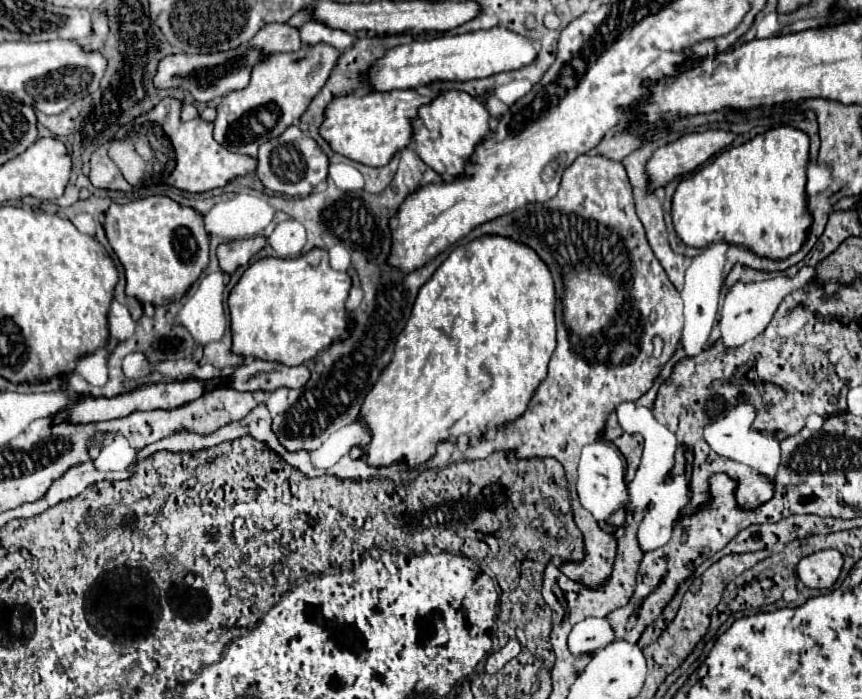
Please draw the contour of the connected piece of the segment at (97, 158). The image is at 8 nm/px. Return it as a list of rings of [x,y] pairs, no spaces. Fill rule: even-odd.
[[[101,146],[91,154],[91,174],[89,180],[97,188],[111,188],[121,192],[131,192],[133,186],[123,178],[121,170],[107,156],[107,146]]]

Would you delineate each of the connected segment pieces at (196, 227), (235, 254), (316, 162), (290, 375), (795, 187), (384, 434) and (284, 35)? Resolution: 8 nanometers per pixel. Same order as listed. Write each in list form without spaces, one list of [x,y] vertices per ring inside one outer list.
[[[147,196],[141,200],[131,200],[127,204],[111,204],[105,212],[103,228],[115,256],[125,268],[125,292],[141,302],[159,306],[165,302],[181,300],[189,286],[209,264],[209,234],[205,232],[203,216],[197,210],[171,200],[169,196]]]
[[[253,236],[233,242],[223,242],[217,246],[217,260],[223,272],[233,274],[239,266],[247,264],[255,252],[259,252],[267,244],[265,236]]]
[[[289,126],[279,138],[267,140],[259,146],[257,156],[257,176],[265,188],[273,192],[283,192],[289,196],[311,194],[321,182],[327,180],[327,156],[319,150],[311,136],[305,136],[299,126]]]
[[[253,360],[251,364],[239,366],[229,378],[233,378],[233,386],[237,386],[237,390],[273,392],[281,386],[287,386],[287,388],[303,386],[309,380],[309,370],[303,364],[289,368],[279,362]]]
[[[793,126],[771,128],[753,140],[723,150],[711,164],[683,178],[671,200],[671,218],[677,236],[687,246],[703,248],[709,242],[747,246],[765,258],[795,254],[809,234],[805,210],[805,166],[809,136]]]
[[[493,234],[457,246],[421,286],[411,316],[397,336],[389,366],[363,400],[359,420],[371,430],[371,444],[365,448],[367,464],[389,466],[405,458],[411,468],[417,468],[435,452],[441,440],[457,440],[461,434],[481,436],[489,428],[519,418],[533,390],[545,378],[553,350],[555,284],[537,252],[527,244]]]
[[[269,24],[269,26],[263,26],[251,38],[251,46],[263,48],[269,54],[295,52],[301,48],[299,30],[295,26],[289,26],[289,24]]]

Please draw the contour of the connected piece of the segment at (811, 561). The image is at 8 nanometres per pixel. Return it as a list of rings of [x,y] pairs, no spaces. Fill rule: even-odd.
[[[819,550],[797,564],[797,576],[807,588],[825,590],[837,582],[841,568],[843,556],[837,550]]]

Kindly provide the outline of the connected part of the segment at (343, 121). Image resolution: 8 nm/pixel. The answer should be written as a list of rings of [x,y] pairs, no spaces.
[[[415,90],[337,96],[325,108],[325,120],[319,126],[319,134],[337,154],[351,158],[353,162],[361,162],[365,166],[385,166],[395,152],[409,146],[413,134],[411,120],[417,116],[417,108],[427,102],[429,98],[419,96]]]

